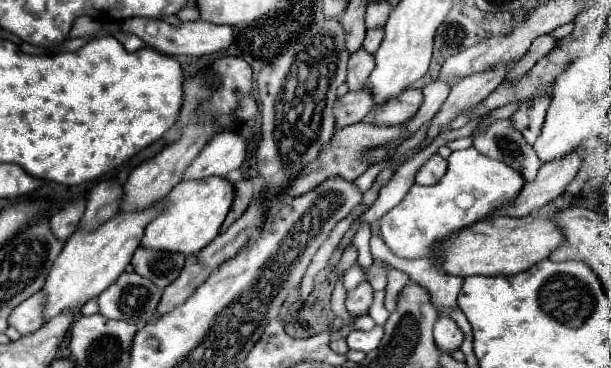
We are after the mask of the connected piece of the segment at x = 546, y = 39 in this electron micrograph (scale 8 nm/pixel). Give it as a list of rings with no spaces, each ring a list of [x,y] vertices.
[[[551,34],[537,36],[537,38],[533,40],[533,44],[531,44],[529,52],[519,60],[519,64],[517,64],[515,68],[511,68],[511,74],[507,74],[507,76],[505,76],[505,80],[513,80],[515,76],[521,76],[523,72],[531,70],[531,68],[533,68],[533,64],[535,64],[539,58],[547,56],[547,52],[551,52],[551,50],[553,50],[555,42],[557,42],[557,38],[555,38],[555,36],[551,36]]]

